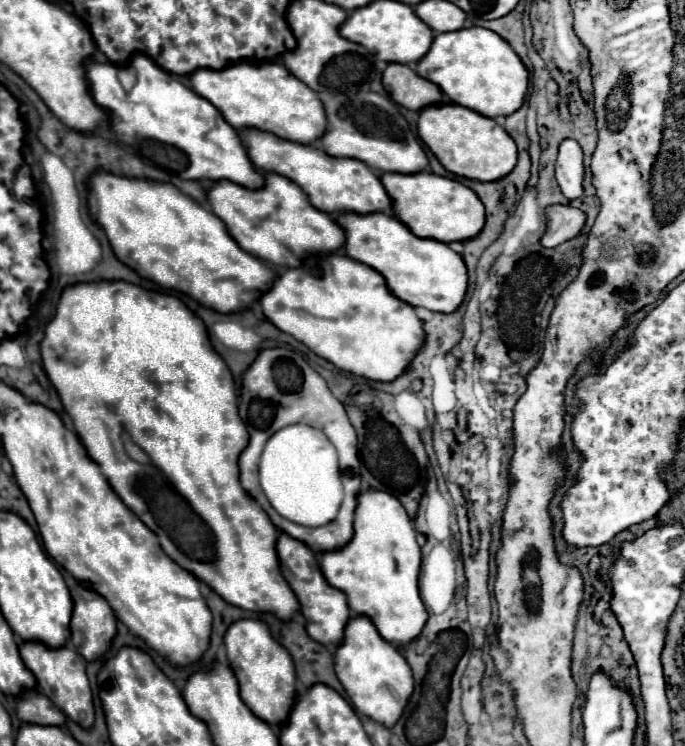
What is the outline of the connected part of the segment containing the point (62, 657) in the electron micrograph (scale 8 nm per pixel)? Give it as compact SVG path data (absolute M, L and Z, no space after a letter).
M23 642L21 648L21 658L25 666L33 672L37 678L37 686L41 694L51 698L51 702L61 708L73 722L77 722L81 728L91 728L95 722L95 706L93 706L93 692L85 674L85 660L79 656L77 650L71 648L59 648L51 650L41 642Z

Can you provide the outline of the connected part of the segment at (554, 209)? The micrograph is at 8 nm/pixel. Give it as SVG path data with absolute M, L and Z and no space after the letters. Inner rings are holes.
M549 206L547 208L547 232L541 238L541 244L547 248L559 246L575 238L585 226L587 214L573 206Z

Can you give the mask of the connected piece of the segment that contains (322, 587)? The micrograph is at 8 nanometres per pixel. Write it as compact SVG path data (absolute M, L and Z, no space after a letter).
M281 534L277 542L277 554L281 558L281 572L285 574L289 586L293 588L299 604L301 604L301 614L305 616L305 628L311 638L315 638L323 646L339 646L343 642L343 630L345 624L349 622L349 606L347 606L347 596L341 590L335 590L325 578L319 568L317 556L309 546L303 542Z

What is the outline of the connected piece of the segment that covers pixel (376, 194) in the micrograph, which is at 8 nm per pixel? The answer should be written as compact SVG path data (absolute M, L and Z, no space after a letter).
M247 130L243 134L243 144L249 152L249 158L261 172L267 172L267 174L275 172L279 176L293 180L309 196L309 202L321 212L373 214L373 212L391 208L391 198L385 186L381 184L379 174L359 160L335 158L335 156L323 154L323 150L319 150L319 146L315 144L307 144L307 146L295 144L261 130Z

